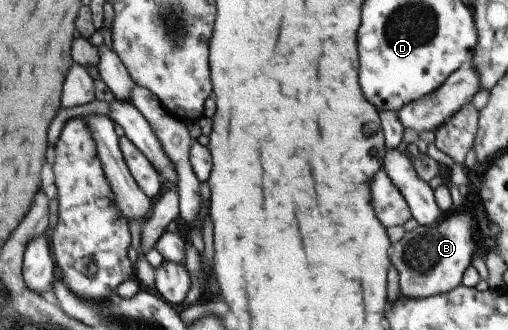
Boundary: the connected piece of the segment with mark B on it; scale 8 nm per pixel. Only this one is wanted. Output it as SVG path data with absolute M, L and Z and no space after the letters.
M467 205L445 214L435 224L418 225L405 231L399 242L391 244L393 252L389 256L389 262L397 272L400 296L427 298L453 290L471 264L480 237L477 219Z

